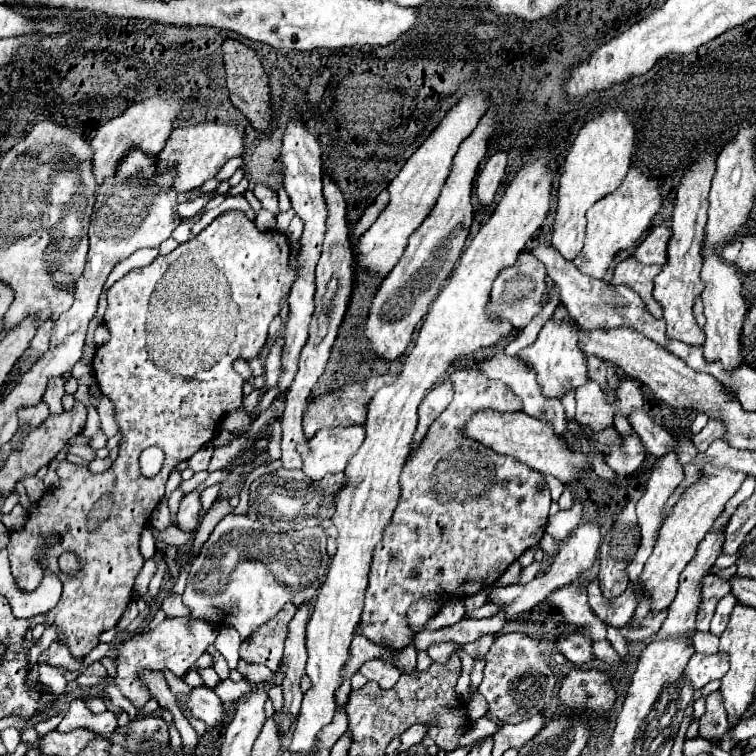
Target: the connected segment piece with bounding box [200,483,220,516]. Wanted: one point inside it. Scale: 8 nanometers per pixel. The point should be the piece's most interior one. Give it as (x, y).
(208, 496)

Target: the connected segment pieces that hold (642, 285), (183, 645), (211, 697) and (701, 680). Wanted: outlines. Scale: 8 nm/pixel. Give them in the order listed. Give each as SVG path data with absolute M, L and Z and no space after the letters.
M628 257L624 261L620 261L614 269L614 277L612 277L612 283L614 285L628 285L632 291L636 291L644 305L648 307L648 313L652 317L662 317L662 305L654 301L654 277L658 275L660 267L658 265L642 265L638 263L634 257Z
M174 617L174 619L166 619L162 621L154 631L148 633L140 633L128 641L122 643L120 653L118 653L118 667L116 667L116 677L114 677L114 685L132 701L134 707L138 707L138 703L146 703L150 699L148 689L138 681L138 671L140 669L170 669L174 675L182 677L194 663L196 659L208 649L208 645L214 643L218 635L218 627L212 627L210 623L202 621L202 619L192 619L188 617Z
M206 685L190 689L190 693L186 695L186 707L196 719L202 719L208 727L214 727L224 721L224 705Z
M694 653L690 657L690 663L686 665L686 677L692 681L694 689L700 689L714 679L722 679L726 671L728 671L728 657L722 653L714 655Z

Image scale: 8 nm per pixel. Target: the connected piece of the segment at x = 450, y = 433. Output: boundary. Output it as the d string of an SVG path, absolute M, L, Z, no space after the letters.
M456 367L450 379L454 383L454 399L430 425L418 449L412 449L400 475L400 503L386 529L386 537L372 559L372 575L362 611L362 635L390 649L404 649L414 637L414 631L406 621L406 611L412 603L418 599L434 599L434 595L438 595L436 591L444 591L442 599L452 601L488 589L526 549L538 545L548 523L550 489L546 489L544 475L532 471L514 457L498 455L490 447L480 445L462 433L464 423L474 413L489 408L520 411L522 401L514 397L516 395L502 381L488 379L470 367Z

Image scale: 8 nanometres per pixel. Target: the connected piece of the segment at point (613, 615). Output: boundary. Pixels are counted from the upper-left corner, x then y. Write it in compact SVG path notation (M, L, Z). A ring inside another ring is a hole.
M594 579L592 585L587 589L591 609L598 617L602 617L602 621L606 625L610 623L614 627L624 627L630 621L630 617L636 609L636 597L634 597L630 585L620 597L610 599L610 601L603 596L597 579Z

